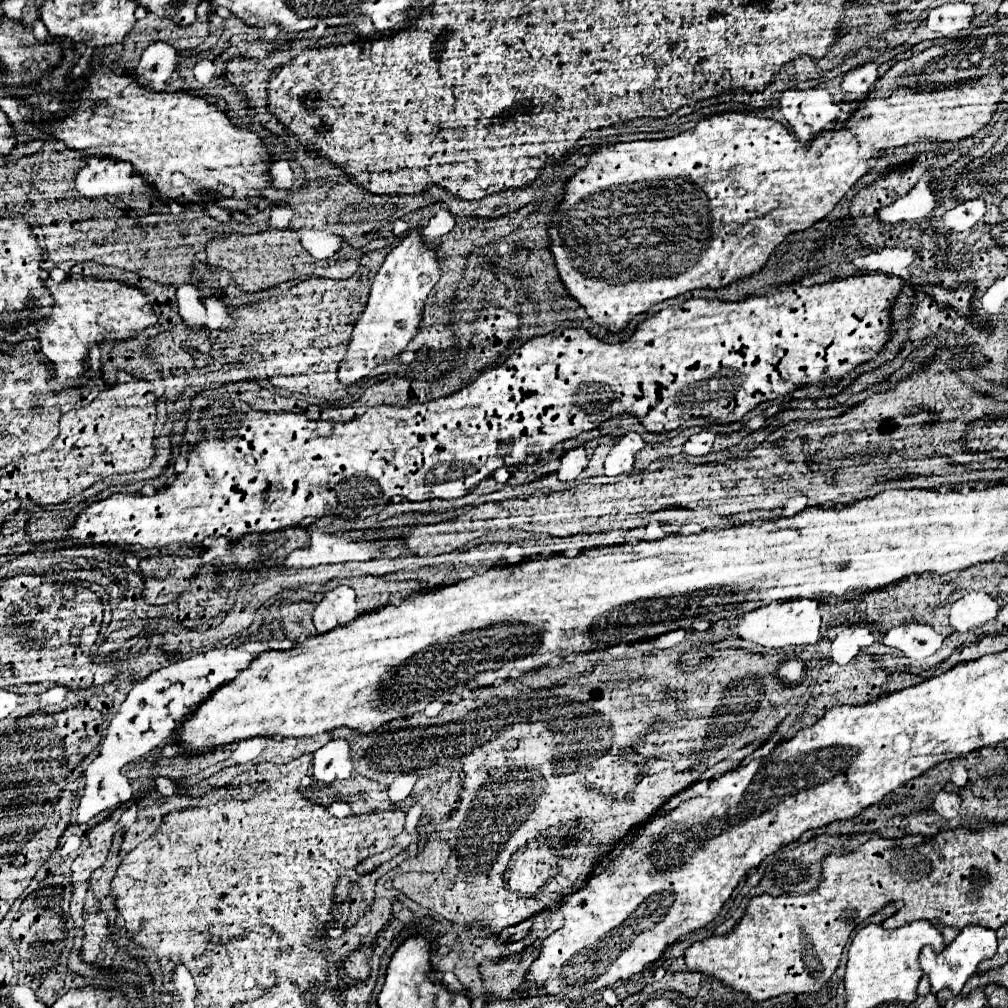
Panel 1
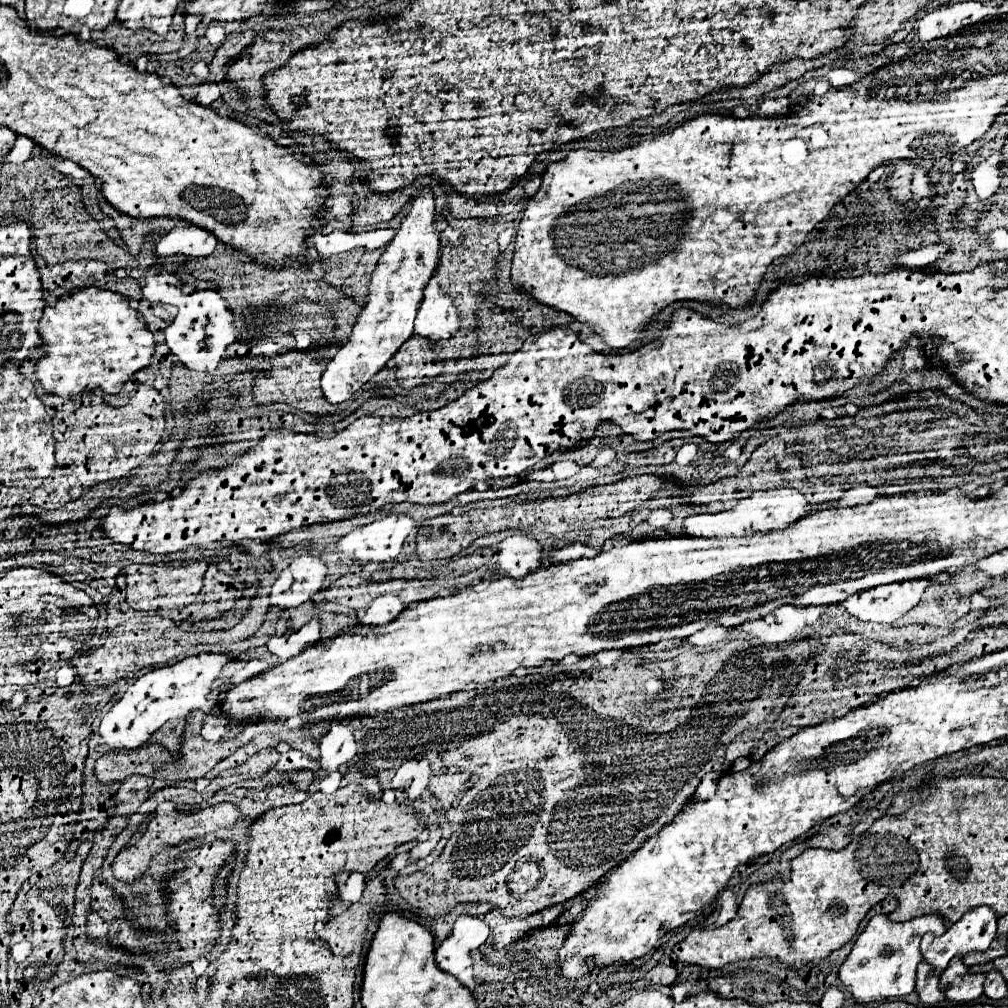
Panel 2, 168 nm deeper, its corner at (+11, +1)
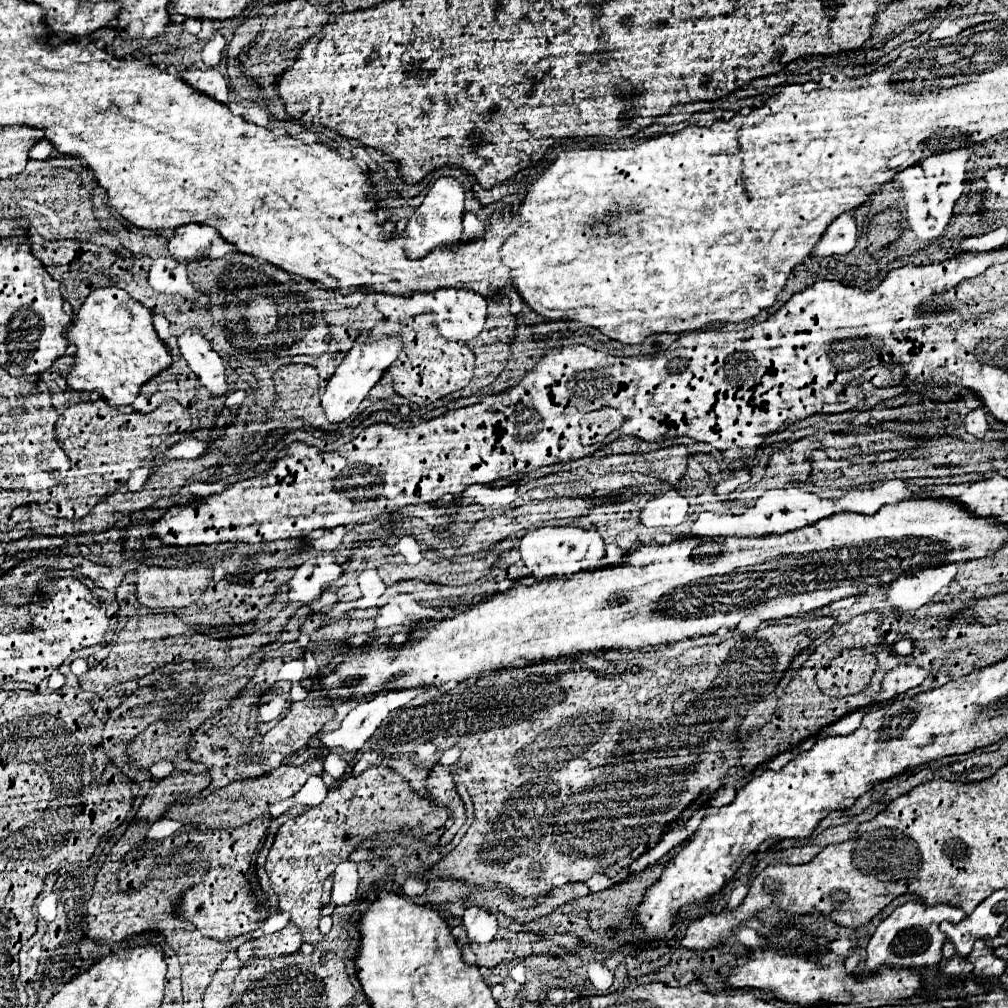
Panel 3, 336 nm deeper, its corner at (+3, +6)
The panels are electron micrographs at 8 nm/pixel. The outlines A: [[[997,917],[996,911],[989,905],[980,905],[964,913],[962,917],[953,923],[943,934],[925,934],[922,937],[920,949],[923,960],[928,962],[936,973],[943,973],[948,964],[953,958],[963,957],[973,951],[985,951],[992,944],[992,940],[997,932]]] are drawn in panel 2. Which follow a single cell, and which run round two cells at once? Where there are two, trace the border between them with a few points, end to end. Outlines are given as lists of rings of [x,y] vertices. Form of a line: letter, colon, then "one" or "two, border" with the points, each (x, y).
A: one

